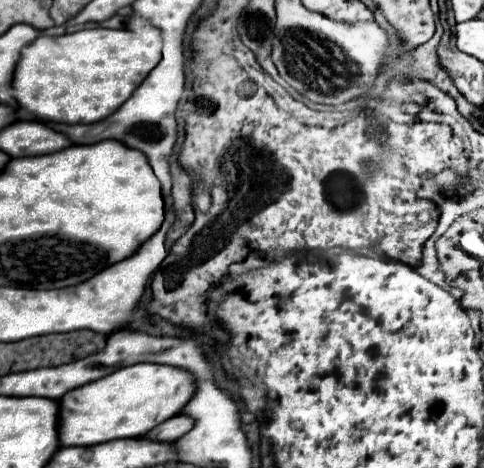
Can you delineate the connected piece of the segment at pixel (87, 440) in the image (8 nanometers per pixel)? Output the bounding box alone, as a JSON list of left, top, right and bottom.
[58,363,194,447]

